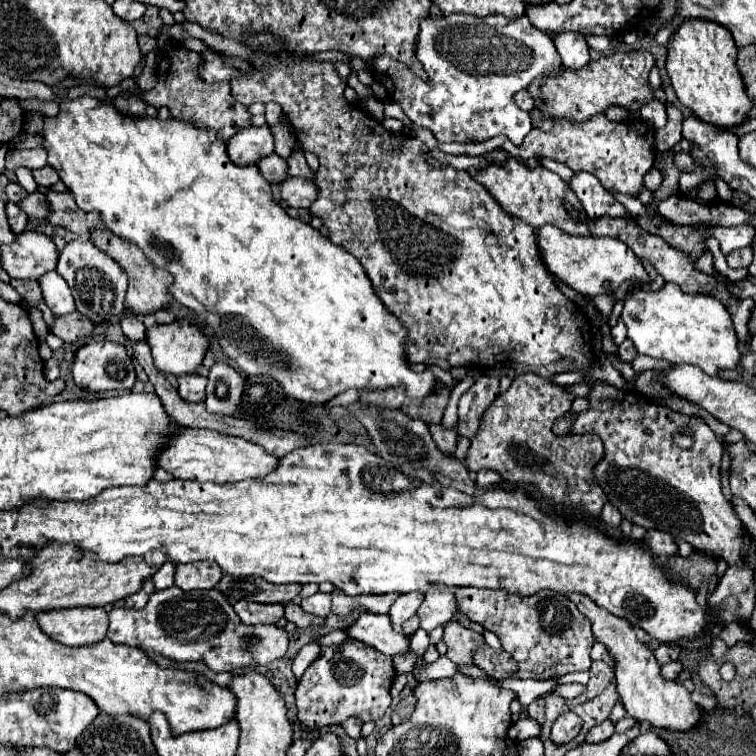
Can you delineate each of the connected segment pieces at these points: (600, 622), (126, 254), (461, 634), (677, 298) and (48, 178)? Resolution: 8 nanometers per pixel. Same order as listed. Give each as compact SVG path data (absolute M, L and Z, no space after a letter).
M567 593L567 597L577 605L577 609L593 623L593 635L597 641L601 641L613 657L617 657L615 663L615 677L617 677L617 691L621 697L621 703L625 705L627 713L637 723L647 723L659 729L671 729L671 731L687 731L699 725L699 705L691 699L691 693L675 683L661 677L661 669L653 657L653 651L649 651L633 633L633 627L623 621L621 617L615 617L607 613L607 609L599 609L591 599L583 597L581 593Z
M95 229L95 231L91 231L91 241L93 241L99 249L103 249L105 253L109 253L109 257L115 259L115 261L125 269L125 273L129 275L129 289L127 289L125 303L127 303L127 307L129 307L135 315L149 315L149 313L161 311L161 309L165 309L165 307L169 305L169 299L171 299L169 285L171 285L171 281L173 281L171 273L167 273L165 269L153 267L153 263L143 255L143 251L141 251L137 245L133 245L133 243L129 243L129 241L125 241L125 239L121 239L121 237L117 237L117 235L111 233L109 229Z
M451 621L445 627L443 633L443 641L447 645L447 657L455 663L455 665L475 665L473 663L473 651L481 645L485 645L483 635L461 627L457 621Z
M665 283L657 293L639 291L629 295L621 319L627 325L627 337L641 355L663 359L673 365L695 365L711 377L717 377L723 369L739 367L739 349L731 315L725 305L711 295L685 295L679 285Z
M47 165L43 169L35 169L33 179L37 181L39 187L51 187L51 185L55 185L59 181L59 175L55 173L55 169L51 169L51 165Z

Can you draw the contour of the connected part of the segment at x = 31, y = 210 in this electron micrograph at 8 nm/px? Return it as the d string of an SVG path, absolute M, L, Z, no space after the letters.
M31 193L27 199L23 199L19 203L19 207L29 215L29 217L35 217L35 219L47 219L49 217L49 205L47 205L47 197L43 193Z

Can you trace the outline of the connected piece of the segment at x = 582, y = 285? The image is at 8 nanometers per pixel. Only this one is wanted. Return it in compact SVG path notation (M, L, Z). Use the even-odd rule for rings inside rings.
M545 225L537 229L537 245L541 249L541 259L547 265L547 269L583 295L589 295L589 297L605 295L605 293L611 295L623 283L629 283L629 281L641 281L643 285L649 285L649 275L643 269L641 261L619 239L573 237L563 233L557 227Z

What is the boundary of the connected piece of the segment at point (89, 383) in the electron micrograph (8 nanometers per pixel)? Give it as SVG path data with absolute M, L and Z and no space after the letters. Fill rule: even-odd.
M99 341L99 343L87 343L77 349L75 363L73 363L73 381L81 389L89 389L93 393L101 391L129 391L135 385L135 369L133 359L129 357L127 349L119 343L111 341Z

